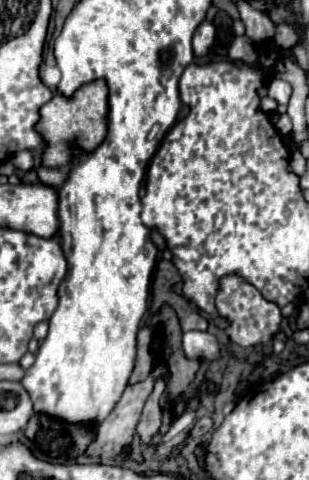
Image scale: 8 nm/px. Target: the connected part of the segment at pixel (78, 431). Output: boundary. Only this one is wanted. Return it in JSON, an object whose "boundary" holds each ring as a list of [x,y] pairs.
{"boundary":[[[35,412],[31,416],[31,422],[27,422],[25,436],[31,440],[31,444],[53,464],[73,464],[75,458],[85,456],[87,448],[97,436],[97,426],[95,424],[69,424],[63,422],[61,418],[51,418],[49,414]]]}

